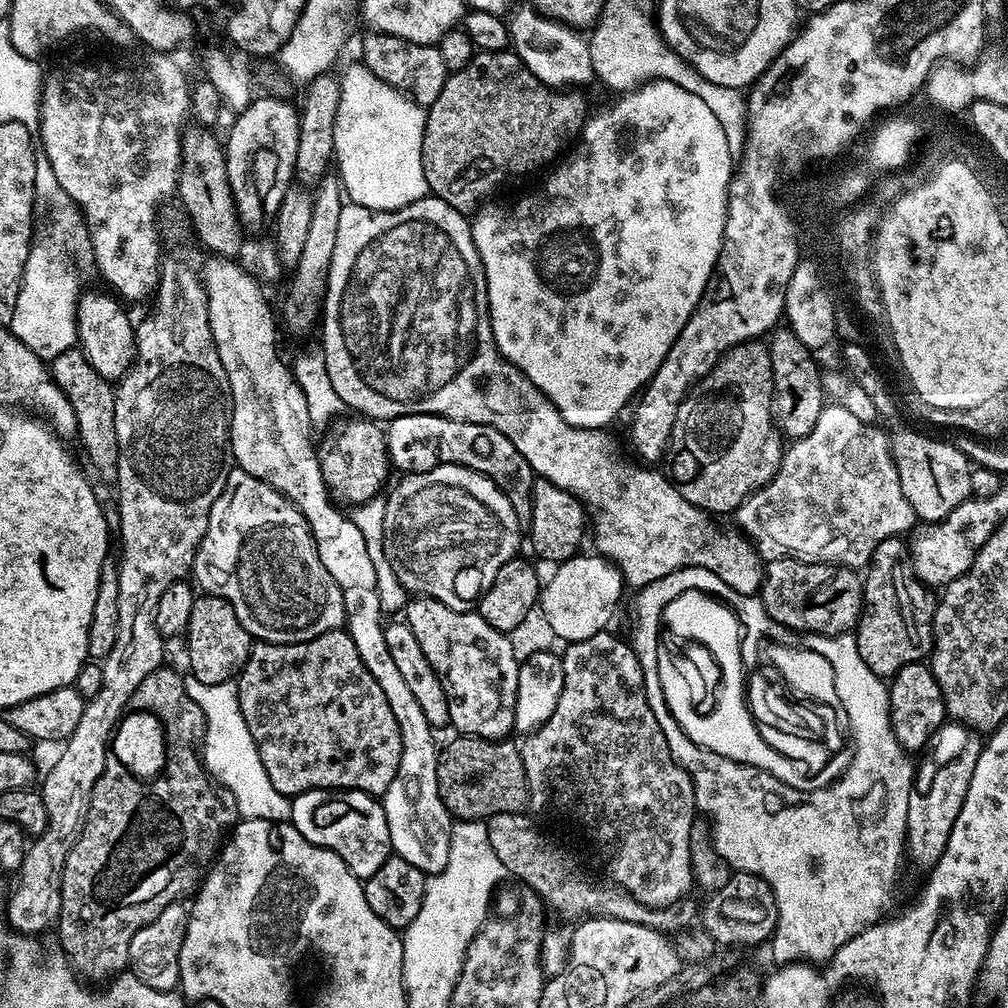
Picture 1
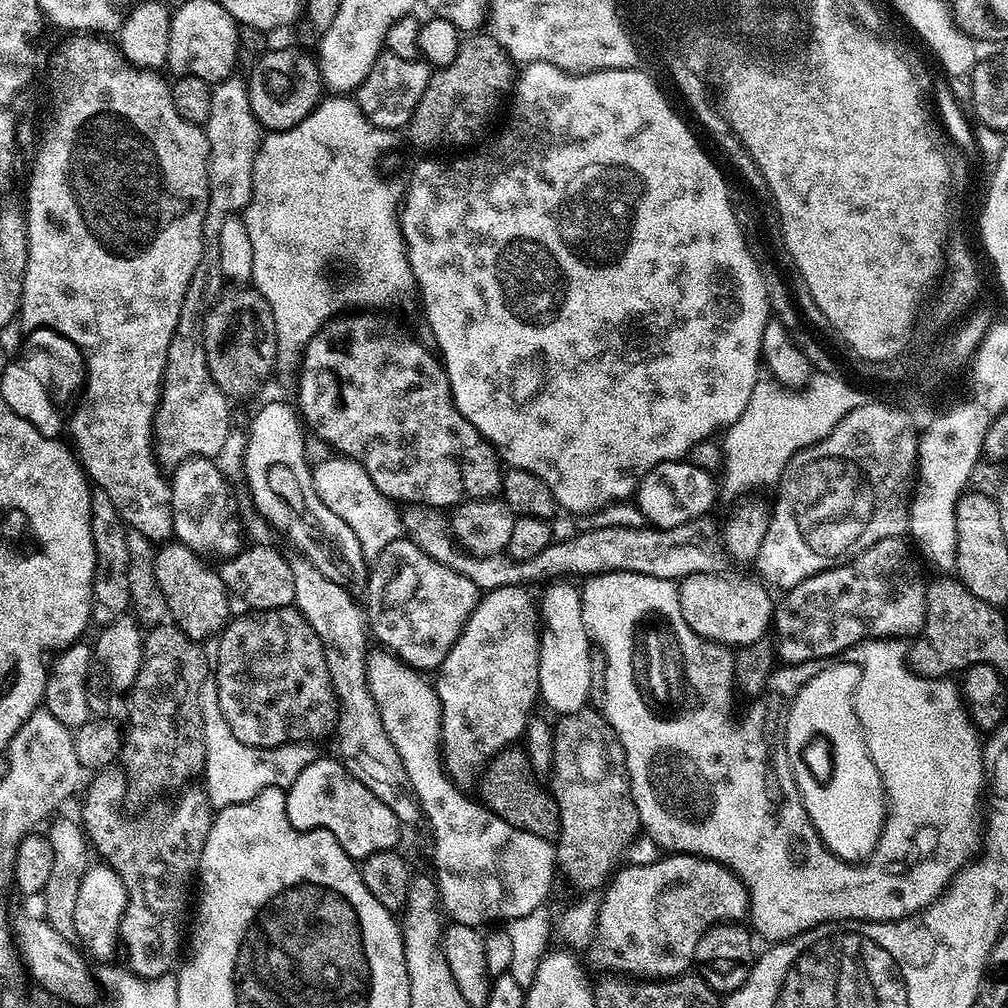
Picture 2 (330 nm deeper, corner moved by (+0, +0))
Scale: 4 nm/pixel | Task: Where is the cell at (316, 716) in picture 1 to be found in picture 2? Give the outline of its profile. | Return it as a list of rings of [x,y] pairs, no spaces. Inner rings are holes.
[[[292,606],[257,611],[250,615],[240,616],[237,620],[235,617],[219,633],[216,664],[214,660],[214,699],[234,738],[250,748],[283,749],[284,744],[300,744],[303,740],[320,740],[323,736],[332,736],[338,719],[336,691],[332,688],[324,648],[320,639],[312,633],[310,625],[304,621],[304,615]]]

